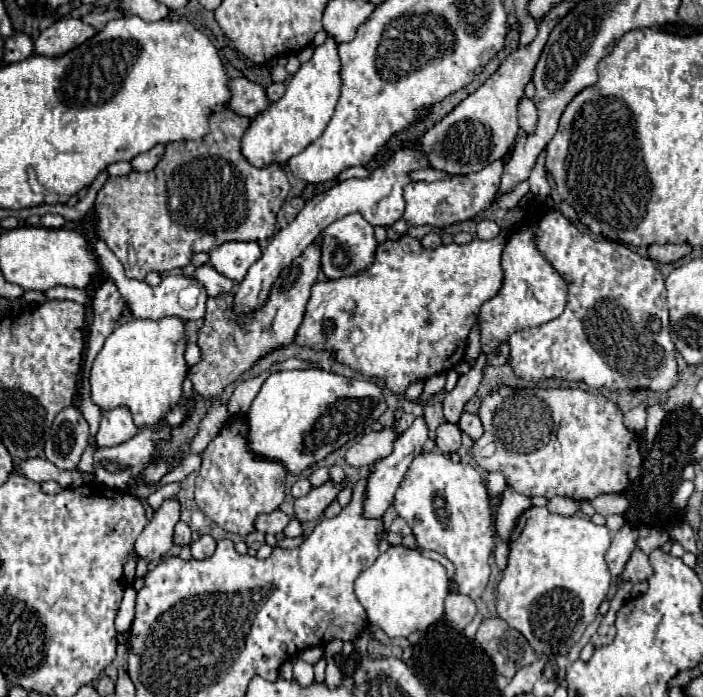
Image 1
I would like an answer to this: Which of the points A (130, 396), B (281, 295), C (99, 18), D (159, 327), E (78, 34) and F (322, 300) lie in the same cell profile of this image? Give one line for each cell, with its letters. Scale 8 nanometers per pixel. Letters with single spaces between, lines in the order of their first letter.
A D
B
C
E
F

